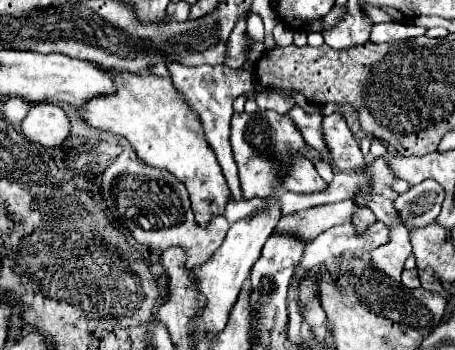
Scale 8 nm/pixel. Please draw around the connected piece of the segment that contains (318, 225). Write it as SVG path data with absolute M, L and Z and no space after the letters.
M351 199L341 201L341 203L333 203L333 205L311 207L307 211L283 217L277 225L277 233L293 231L295 235L301 235L303 239L311 241L313 237L327 231L329 227L343 225L343 223L351 221L353 211L357 211L357 205Z

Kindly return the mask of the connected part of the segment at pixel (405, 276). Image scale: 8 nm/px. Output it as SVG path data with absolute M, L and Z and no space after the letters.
M403 269L403 273L401 273L401 281L403 281L403 285L409 287L409 289L415 289L415 287L421 285L419 275L417 275L417 269L411 269L411 271Z

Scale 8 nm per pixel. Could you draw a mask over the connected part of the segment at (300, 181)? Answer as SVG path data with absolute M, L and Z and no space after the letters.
M291 153L291 165L289 169L281 175L283 187L293 193L307 193L307 191L323 191L327 183L319 177L315 171L313 163L307 161L305 157Z

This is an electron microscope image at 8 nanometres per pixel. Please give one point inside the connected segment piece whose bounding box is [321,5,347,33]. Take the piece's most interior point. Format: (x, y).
(336, 14)

